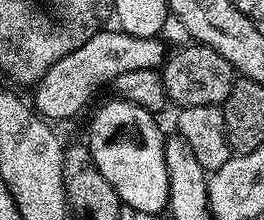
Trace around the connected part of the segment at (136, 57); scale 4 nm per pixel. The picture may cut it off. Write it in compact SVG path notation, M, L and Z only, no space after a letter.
M105 28L90 36L77 50L71 50L62 60L55 62L46 76L35 83L34 109L45 119L72 118L92 97L99 86L111 83L122 72L157 69L165 61L164 46L159 37L130 36L119 28Z

